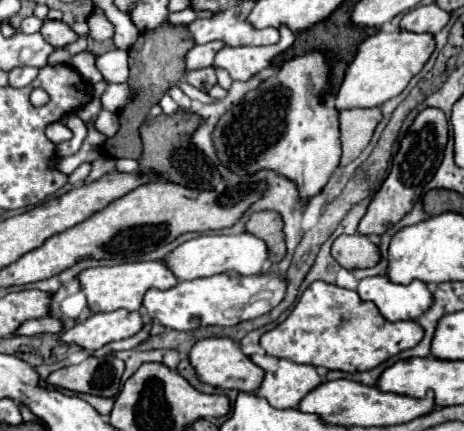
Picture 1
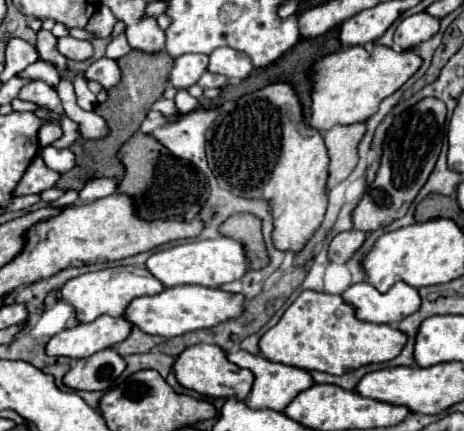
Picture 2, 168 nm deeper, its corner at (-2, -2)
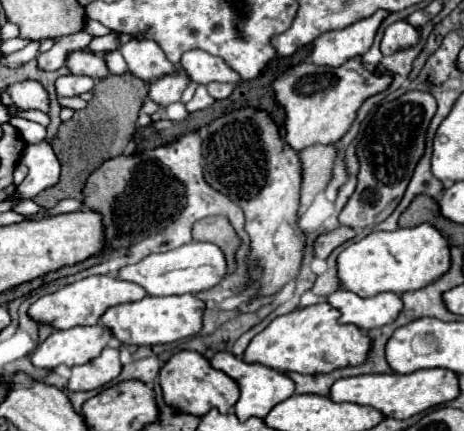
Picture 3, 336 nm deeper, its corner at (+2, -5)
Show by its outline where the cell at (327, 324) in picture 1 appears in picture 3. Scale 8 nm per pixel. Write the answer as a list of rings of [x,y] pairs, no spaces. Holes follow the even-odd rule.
[[[323,301],[273,319],[259,335],[251,339],[247,351],[243,353],[243,361],[261,363],[281,373],[295,371],[315,375],[365,363],[371,347],[373,339],[369,335],[365,335],[357,325],[341,325],[339,311]]]

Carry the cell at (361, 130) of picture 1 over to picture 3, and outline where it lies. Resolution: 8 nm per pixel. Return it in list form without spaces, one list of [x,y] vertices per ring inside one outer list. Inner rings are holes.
[[[311,145],[301,151],[303,161],[303,185],[301,185],[301,207],[299,215],[307,211],[317,193],[325,191],[333,177],[333,163],[337,159],[335,145]]]

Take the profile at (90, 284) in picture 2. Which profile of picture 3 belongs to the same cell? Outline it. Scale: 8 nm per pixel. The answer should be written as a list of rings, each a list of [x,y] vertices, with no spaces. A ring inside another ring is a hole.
[[[91,275],[81,281],[75,281],[71,285],[61,287],[59,291],[41,297],[29,307],[29,315],[39,323],[49,323],[53,329],[71,329],[77,325],[95,325],[99,323],[101,315],[119,303],[131,303],[141,301],[147,295],[147,291],[131,281],[123,281],[115,275]]]

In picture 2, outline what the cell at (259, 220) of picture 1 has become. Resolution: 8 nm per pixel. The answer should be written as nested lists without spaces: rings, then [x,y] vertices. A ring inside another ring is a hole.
[[[233,214],[219,226],[219,234],[227,238],[235,238],[245,248],[245,258],[251,270],[261,270],[267,266],[269,256],[265,252],[261,222],[253,214]]]

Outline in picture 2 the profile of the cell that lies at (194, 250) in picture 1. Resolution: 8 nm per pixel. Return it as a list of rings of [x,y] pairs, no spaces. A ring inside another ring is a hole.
[[[225,236],[203,240],[197,238],[193,242],[185,242],[185,244],[161,250],[161,252],[153,252],[147,258],[145,268],[165,288],[173,288],[181,284],[199,284],[199,286],[217,288],[221,284],[239,280],[247,272],[247,258],[245,258],[243,244],[235,242],[233,238],[225,238]]]

